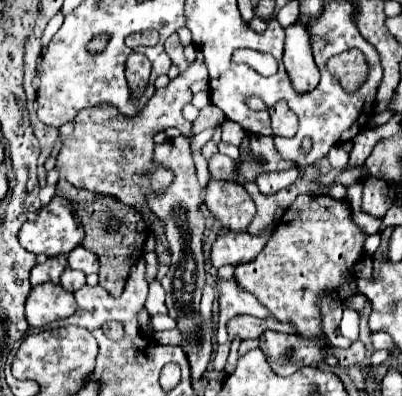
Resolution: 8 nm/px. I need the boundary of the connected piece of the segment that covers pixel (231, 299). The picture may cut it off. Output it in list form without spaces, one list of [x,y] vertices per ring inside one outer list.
[[[235,277],[231,279],[217,279],[217,301],[219,301],[219,329],[217,329],[217,341],[225,343],[225,325],[231,317],[239,313],[255,315],[265,319],[267,307],[263,307],[253,293],[247,293]]]

